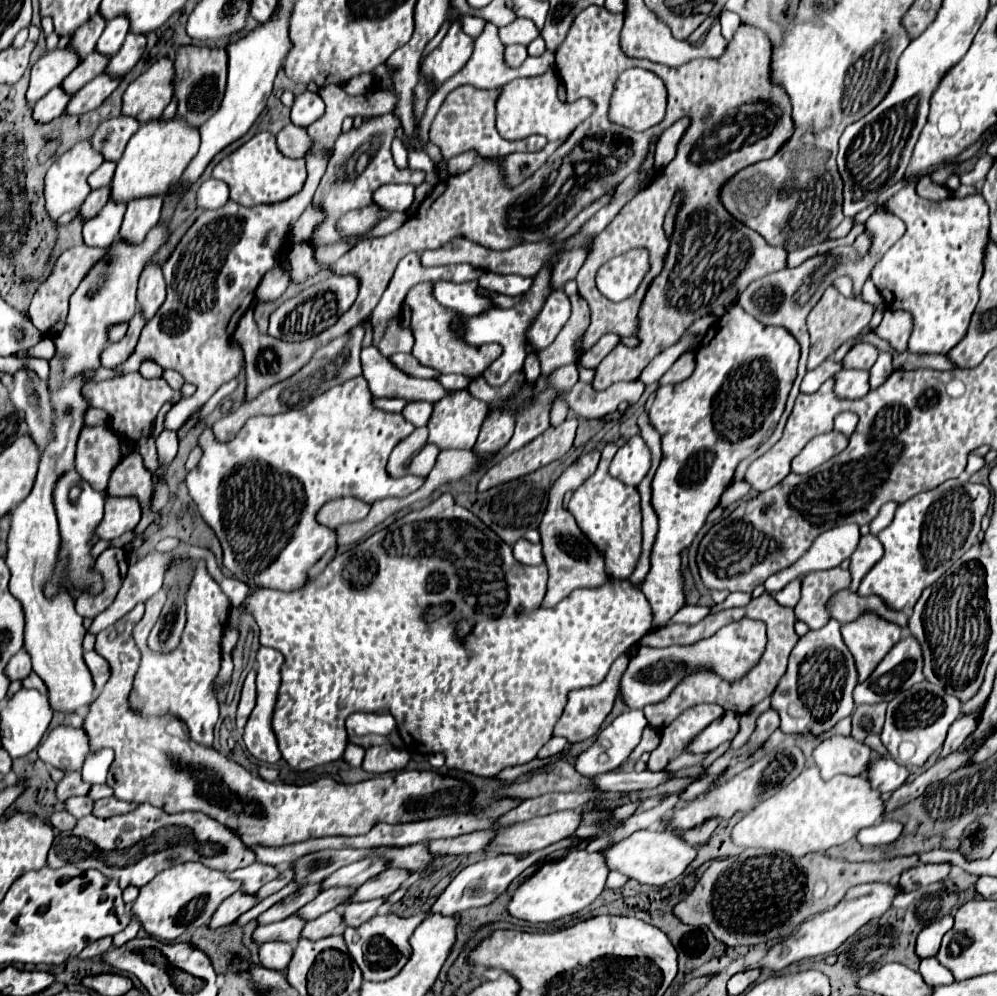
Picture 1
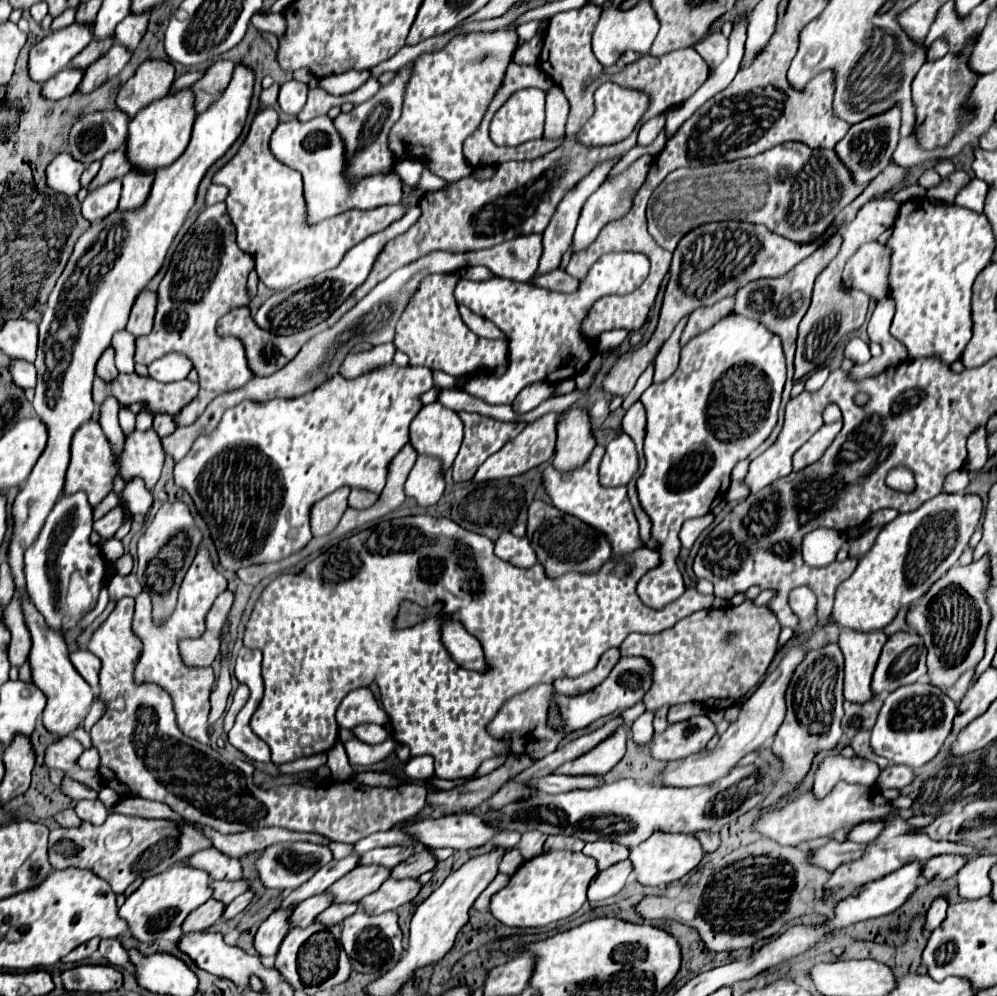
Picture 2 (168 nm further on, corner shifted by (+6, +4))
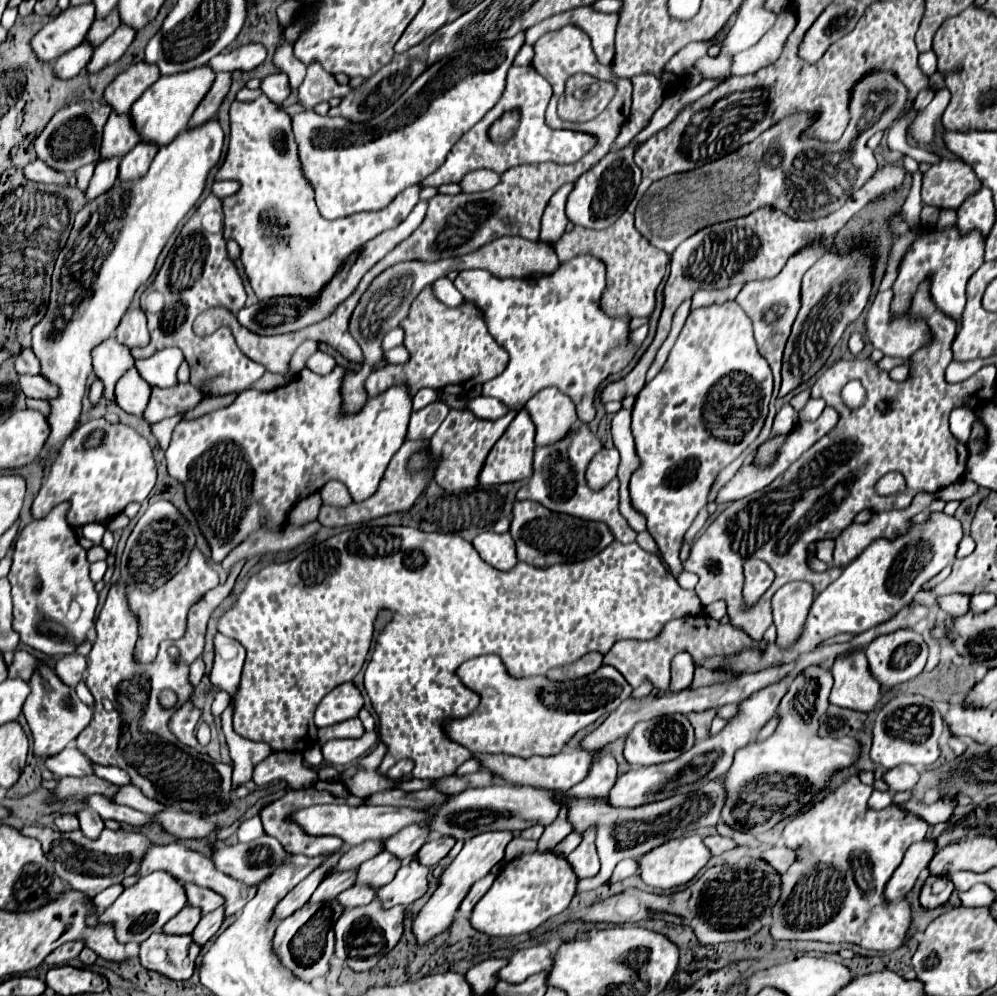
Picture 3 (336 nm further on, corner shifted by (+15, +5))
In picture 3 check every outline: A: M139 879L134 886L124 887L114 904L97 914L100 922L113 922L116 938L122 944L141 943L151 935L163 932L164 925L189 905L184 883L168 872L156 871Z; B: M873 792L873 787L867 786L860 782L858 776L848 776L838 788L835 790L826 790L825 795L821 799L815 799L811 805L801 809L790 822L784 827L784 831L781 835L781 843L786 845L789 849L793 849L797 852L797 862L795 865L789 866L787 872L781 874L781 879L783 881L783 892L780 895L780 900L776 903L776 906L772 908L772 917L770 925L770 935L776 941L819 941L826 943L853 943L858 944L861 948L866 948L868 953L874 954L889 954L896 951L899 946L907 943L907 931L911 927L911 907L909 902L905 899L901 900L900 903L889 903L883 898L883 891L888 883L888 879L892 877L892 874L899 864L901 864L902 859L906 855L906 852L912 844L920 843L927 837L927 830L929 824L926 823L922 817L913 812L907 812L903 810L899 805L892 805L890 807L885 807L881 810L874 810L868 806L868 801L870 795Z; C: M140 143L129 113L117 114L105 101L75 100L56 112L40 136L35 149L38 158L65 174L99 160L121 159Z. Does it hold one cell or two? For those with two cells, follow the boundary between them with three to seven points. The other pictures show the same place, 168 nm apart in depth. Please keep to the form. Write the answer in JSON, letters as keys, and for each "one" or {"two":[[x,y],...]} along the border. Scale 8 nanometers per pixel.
{"A":"one","B":"one","C":{"two":[[112,110],[103,126],[99,159]]}}

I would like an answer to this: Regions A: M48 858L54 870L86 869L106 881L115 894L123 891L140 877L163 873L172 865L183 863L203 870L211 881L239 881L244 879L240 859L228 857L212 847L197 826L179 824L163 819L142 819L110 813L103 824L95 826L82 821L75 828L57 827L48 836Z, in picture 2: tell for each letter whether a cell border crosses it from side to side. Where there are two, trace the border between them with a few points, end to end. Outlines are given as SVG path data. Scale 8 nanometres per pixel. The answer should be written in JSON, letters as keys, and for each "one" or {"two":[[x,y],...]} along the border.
{"A":{"two":[[212,847],[194,852],[182,862]]}}

